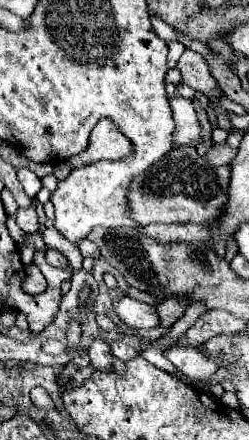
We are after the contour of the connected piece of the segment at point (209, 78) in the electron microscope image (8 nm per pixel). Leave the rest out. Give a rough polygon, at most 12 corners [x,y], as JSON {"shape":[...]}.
{"shape":[[190,48],[176,68],[194,92],[212,96],[220,88],[206,60]]}

